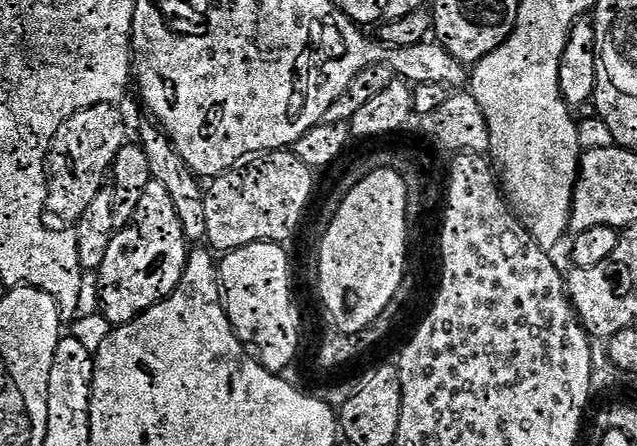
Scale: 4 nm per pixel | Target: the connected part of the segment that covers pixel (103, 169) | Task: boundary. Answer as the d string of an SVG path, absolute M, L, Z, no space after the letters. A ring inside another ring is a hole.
M107 102L95 104L91 108L83 108L75 112L75 116L68 118L53 138L47 163L47 170L51 175L47 210L52 217L54 214L55 217L62 218L65 221L62 223L80 222L91 200L95 200L95 196L99 196L99 192L106 185L107 175L113 169L117 153L127 144L125 118L117 109L116 105ZM83 136L91 136L91 140L79 140ZM63 176L69 178L61 180Z

